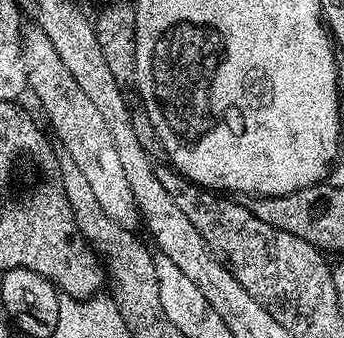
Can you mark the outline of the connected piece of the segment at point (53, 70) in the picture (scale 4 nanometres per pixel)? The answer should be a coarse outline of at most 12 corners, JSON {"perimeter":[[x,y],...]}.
{"perimeter":[[40,26],[22,27],[27,85],[101,209],[140,225],[117,144]]}

